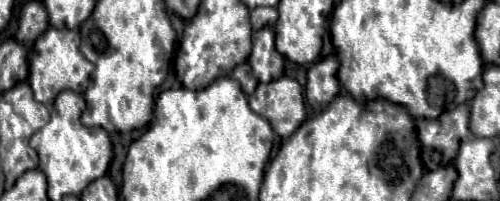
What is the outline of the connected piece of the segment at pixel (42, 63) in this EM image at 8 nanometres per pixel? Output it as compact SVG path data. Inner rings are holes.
M47 28L47 32L37 38L29 58L29 84L35 92L37 102L51 104L61 90L73 90L79 94L87 90L93 74L93 64L89 64L89 60L85 60L85 56L81 54L79 42L81 40L77 30L59 28Z

